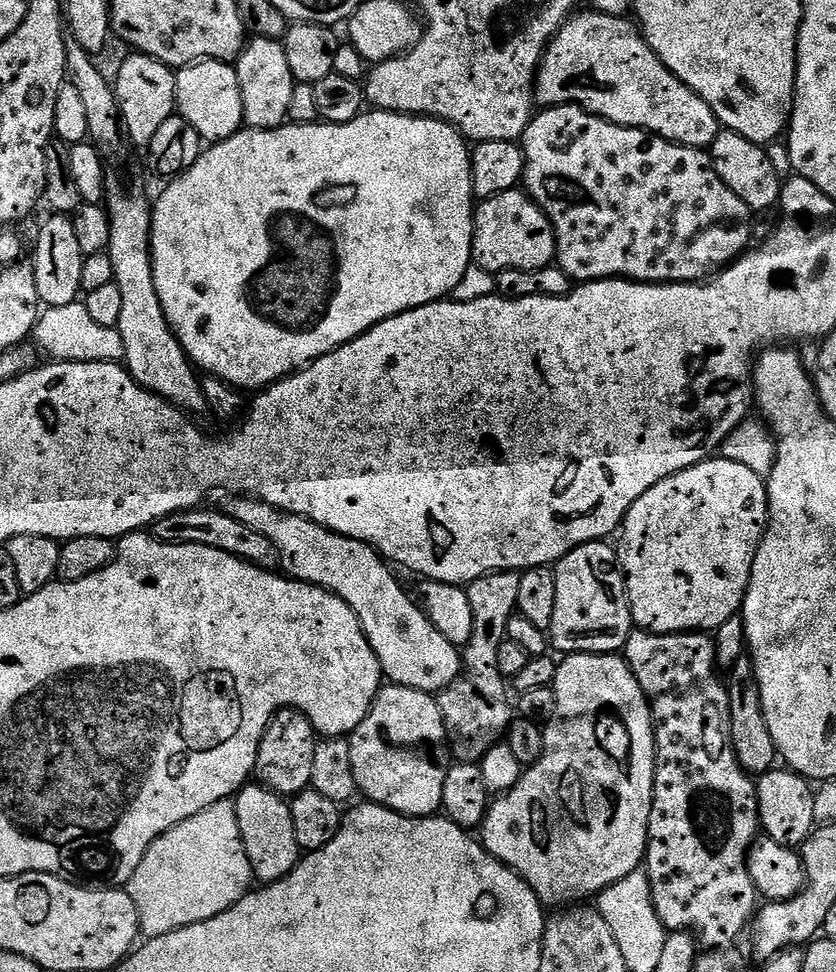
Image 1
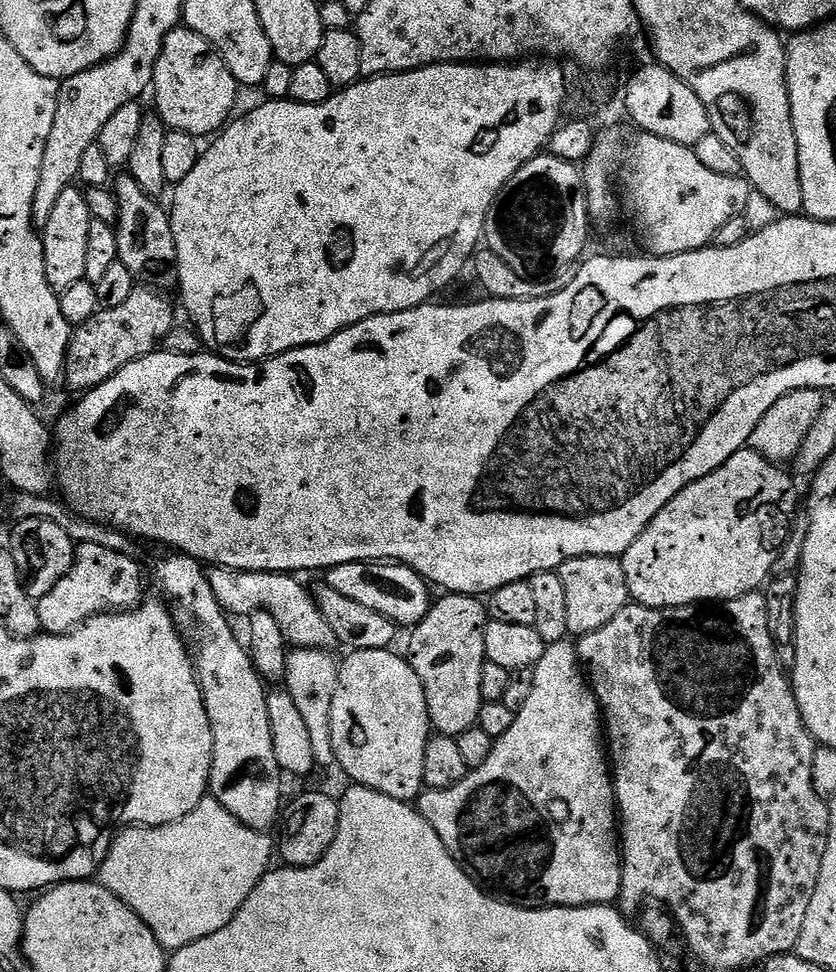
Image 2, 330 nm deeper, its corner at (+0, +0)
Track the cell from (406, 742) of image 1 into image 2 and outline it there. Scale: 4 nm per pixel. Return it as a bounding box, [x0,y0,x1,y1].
[330,650,430,802]

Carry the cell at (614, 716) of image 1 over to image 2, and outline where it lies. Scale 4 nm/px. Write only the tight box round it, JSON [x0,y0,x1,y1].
[414,642,622,908]

